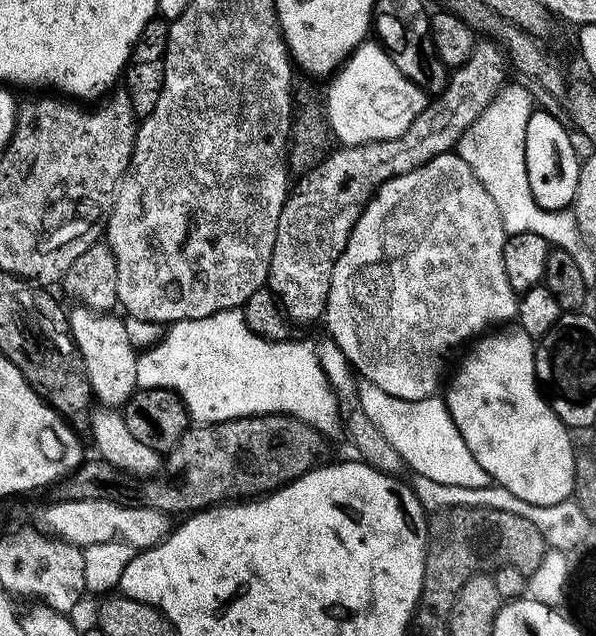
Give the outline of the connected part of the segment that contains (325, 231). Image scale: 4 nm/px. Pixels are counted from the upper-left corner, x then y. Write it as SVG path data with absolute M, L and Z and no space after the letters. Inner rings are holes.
M494 40L476 41L473 56L469 56L465 64L454 67L450 71L447 87L444 88L443 93L428 101L426 108L413 120L413 124L409 124L409 128L405 128L405 132L401 132L401 136L356 146L340 145L339 150L333 151L328 158L326 155L322 161L310 167L300 177L304 178L296 186L294 183L281 208L281 216L277 216L277 240L273 240L273 256L269 260L267 273L267 286L292 323L315 322L318 318L320 321L326 315L333 268L341 252L345 252L345 244L349 244L349 236L358 218L378 187L390 178L421 168L434 157L441 156L447 151L454 151L463 133L473 124L473 120L477 120L477 116L503 89L508 81L507 72L509 73L509 61L504 49Z

